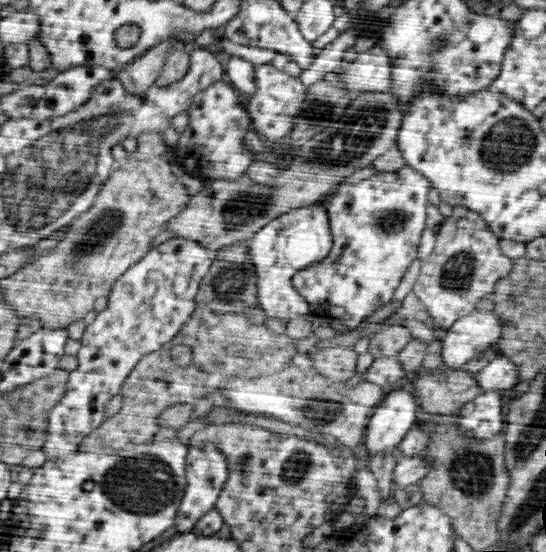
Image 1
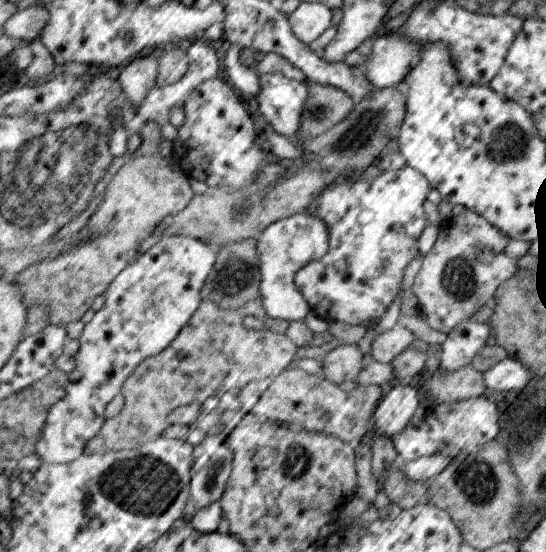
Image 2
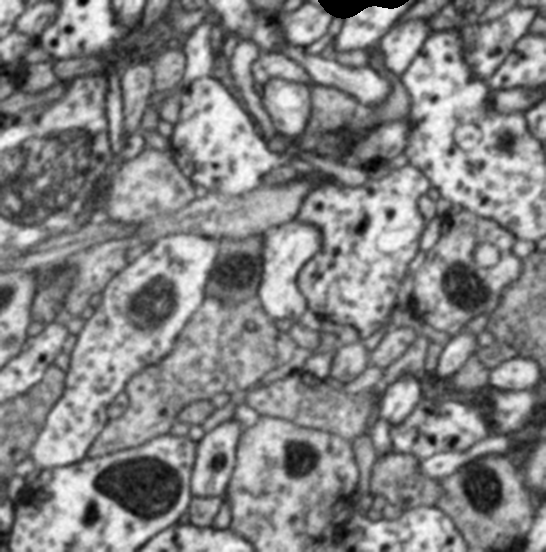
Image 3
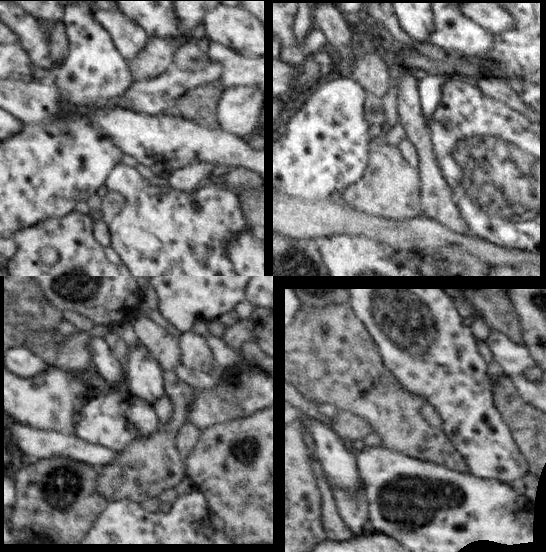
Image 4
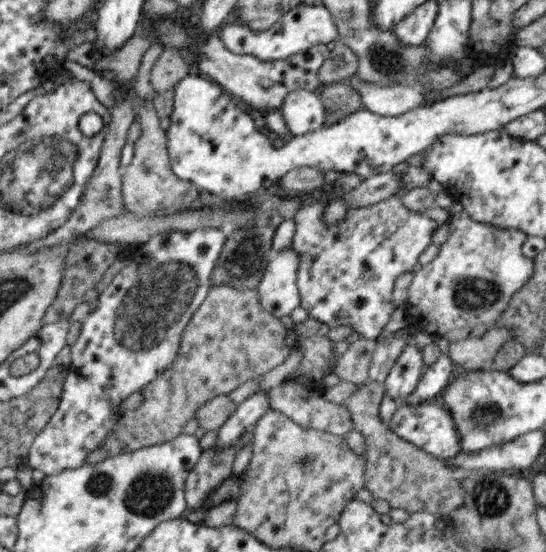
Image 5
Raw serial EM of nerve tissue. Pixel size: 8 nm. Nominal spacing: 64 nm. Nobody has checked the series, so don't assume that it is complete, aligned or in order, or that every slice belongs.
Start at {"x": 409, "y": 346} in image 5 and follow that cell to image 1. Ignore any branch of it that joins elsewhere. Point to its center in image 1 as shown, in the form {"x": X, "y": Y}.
{"x": 397, "y": 414}

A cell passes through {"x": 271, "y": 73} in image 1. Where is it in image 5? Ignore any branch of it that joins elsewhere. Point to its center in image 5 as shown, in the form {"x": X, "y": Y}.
{"x": 304, "y": 113}

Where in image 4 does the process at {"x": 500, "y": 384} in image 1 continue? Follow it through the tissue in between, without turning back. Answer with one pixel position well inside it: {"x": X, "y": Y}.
{"x": 18, "y": 361}

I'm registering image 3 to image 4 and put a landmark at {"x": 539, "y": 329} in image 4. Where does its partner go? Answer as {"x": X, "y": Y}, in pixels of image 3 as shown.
{"x": 17, "y": 316}

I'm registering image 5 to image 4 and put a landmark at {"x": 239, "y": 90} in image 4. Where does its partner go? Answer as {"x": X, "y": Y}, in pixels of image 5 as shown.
{"x": 296, "y": 90}

